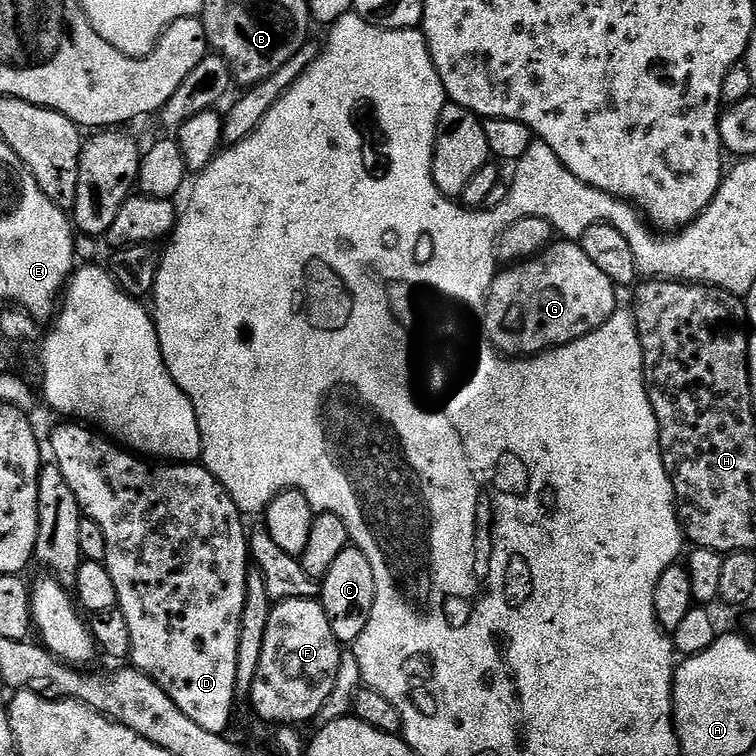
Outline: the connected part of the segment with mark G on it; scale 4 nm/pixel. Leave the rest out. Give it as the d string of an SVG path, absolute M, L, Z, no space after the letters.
M556 242L538 258L497 271L482 320L487 339L497 353L508 358L538 356L598 330L618 311L616 295L616 285L590 262L579 243Z

